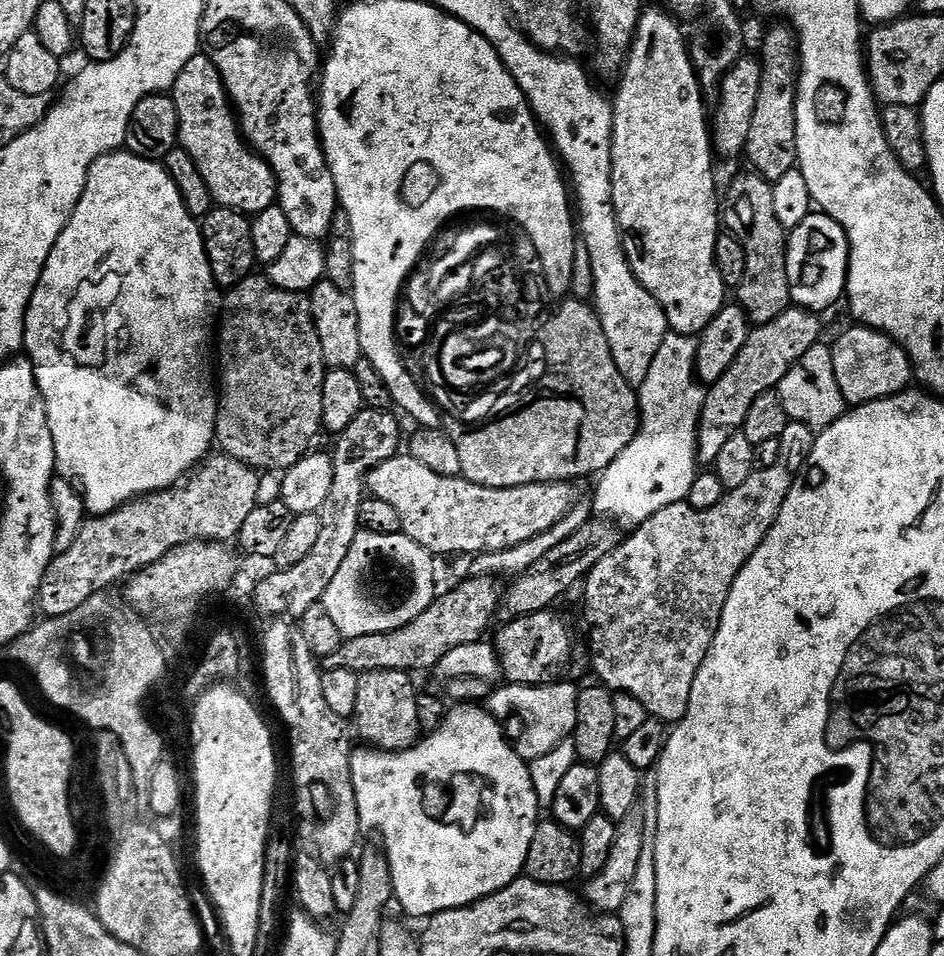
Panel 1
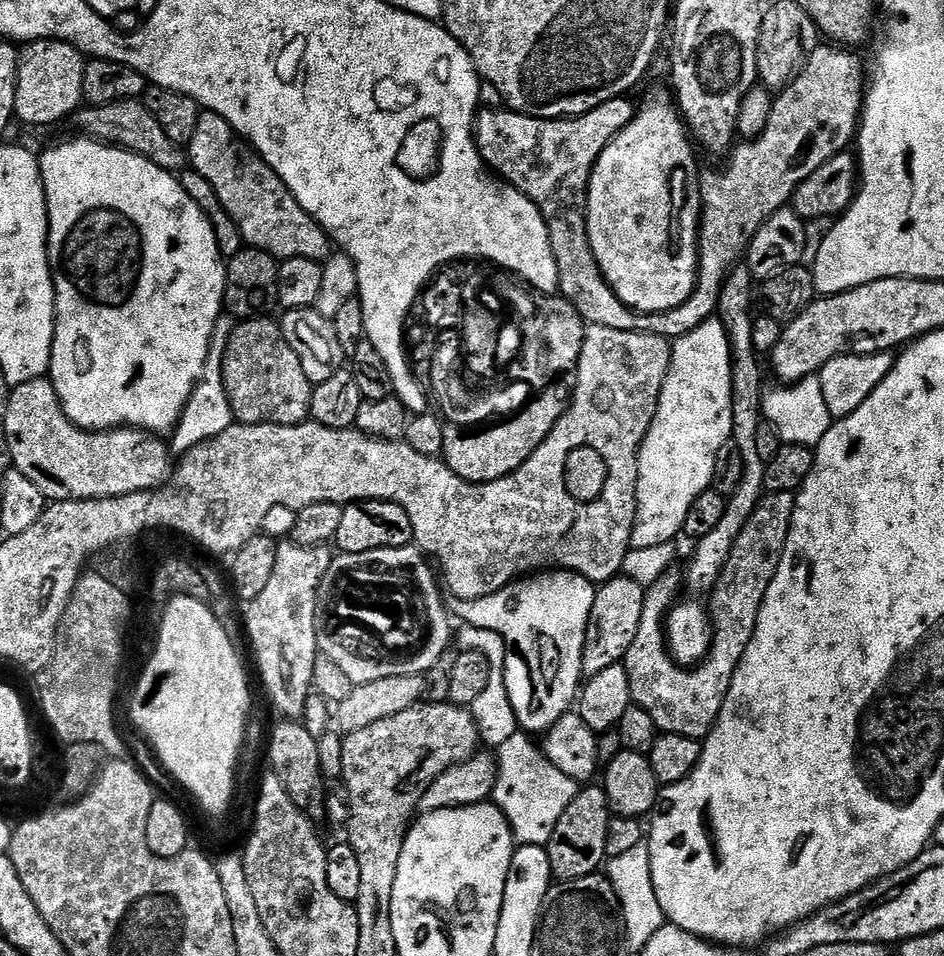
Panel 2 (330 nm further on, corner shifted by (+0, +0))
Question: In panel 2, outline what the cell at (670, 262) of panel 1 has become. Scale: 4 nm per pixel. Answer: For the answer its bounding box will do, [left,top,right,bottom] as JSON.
[586,92,700,314]

